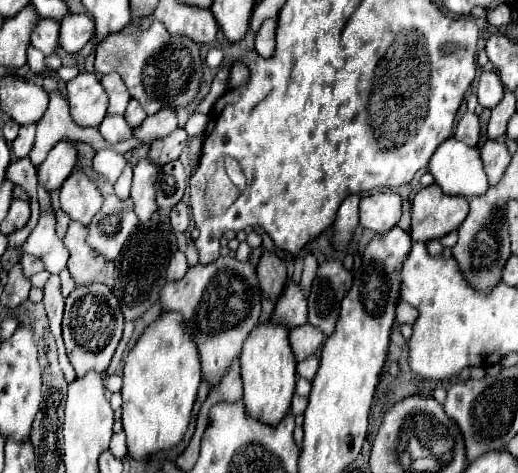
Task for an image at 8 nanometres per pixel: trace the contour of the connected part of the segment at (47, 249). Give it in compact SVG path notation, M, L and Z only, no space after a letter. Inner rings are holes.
M41 208L39 222L33 228L33 232L29 234L21 252L41 258L45 262L45 270L49 274L59 274L65 268L69 252L67 252L63 240L59 240L55 234L55 214L51 214L51 210Z

